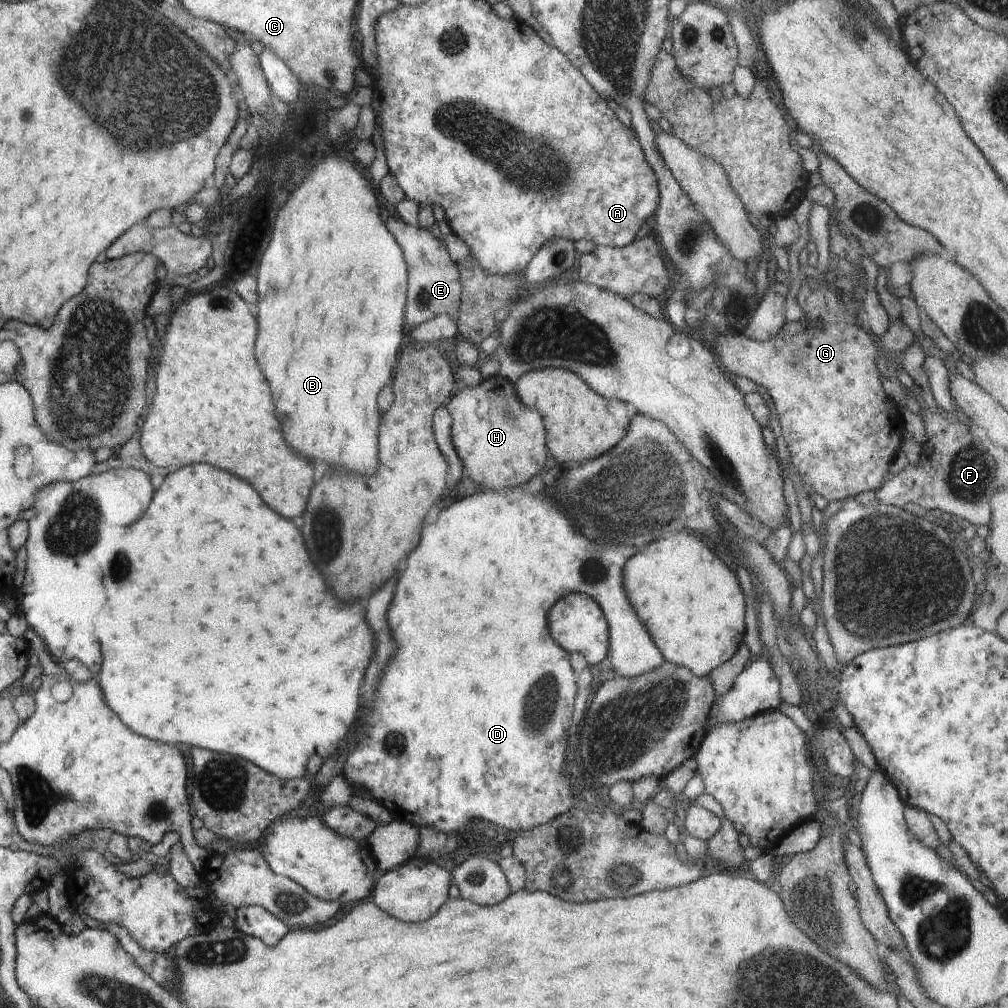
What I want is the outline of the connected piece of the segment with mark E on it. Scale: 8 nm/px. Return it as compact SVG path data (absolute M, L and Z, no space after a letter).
M388 217L384 226L401 248L407 266L407 299L404 322L410 328L417 327L440 315L448 315L454 322L459 319L459 306L463 291L460 271L450 259L443 237L435 231L410 226L402 219Z

